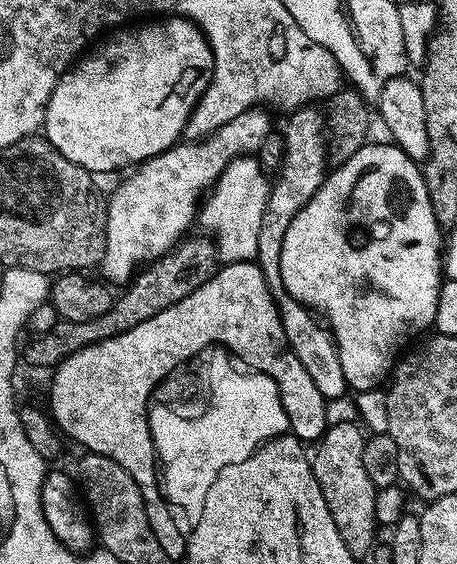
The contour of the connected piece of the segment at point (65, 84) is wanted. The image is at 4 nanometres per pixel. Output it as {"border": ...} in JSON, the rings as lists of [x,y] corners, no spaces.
{"border":[[[172,16],[161,17],[158,21],[144,20],[139,24],[132,24],[127,28],[120,28],[109,33],[107,35],[107,38],[109,37],[108,42],[101,41],[96,44],[101,44],[101,46],[93,45],[83,57],[73,62],[60,75],[60,81],[57,82],[44,113],[42,134],[50,144],[54,144],[54,148],[58,148],[58,152],[62,152],[62,156],[66,156],[66,160],[74,160],[74,164],[91,170],[93,175],[101,176],[100,174],[108,174],[111,170],[125,169],[124,171],[127,171],[129,168],[135,168],[141,162],[146,161],[147,158],[158,156],[163,150],[168,150],[181,141],[184,125],[187,124],[188,117],[192,115],[192,107],[198,104],[198,100],[204,95],[212,79],[212,49],[208,43],[208,37],[200,31],[199,26],[195,26],[194,23],[183,16],[168,17]]]}

